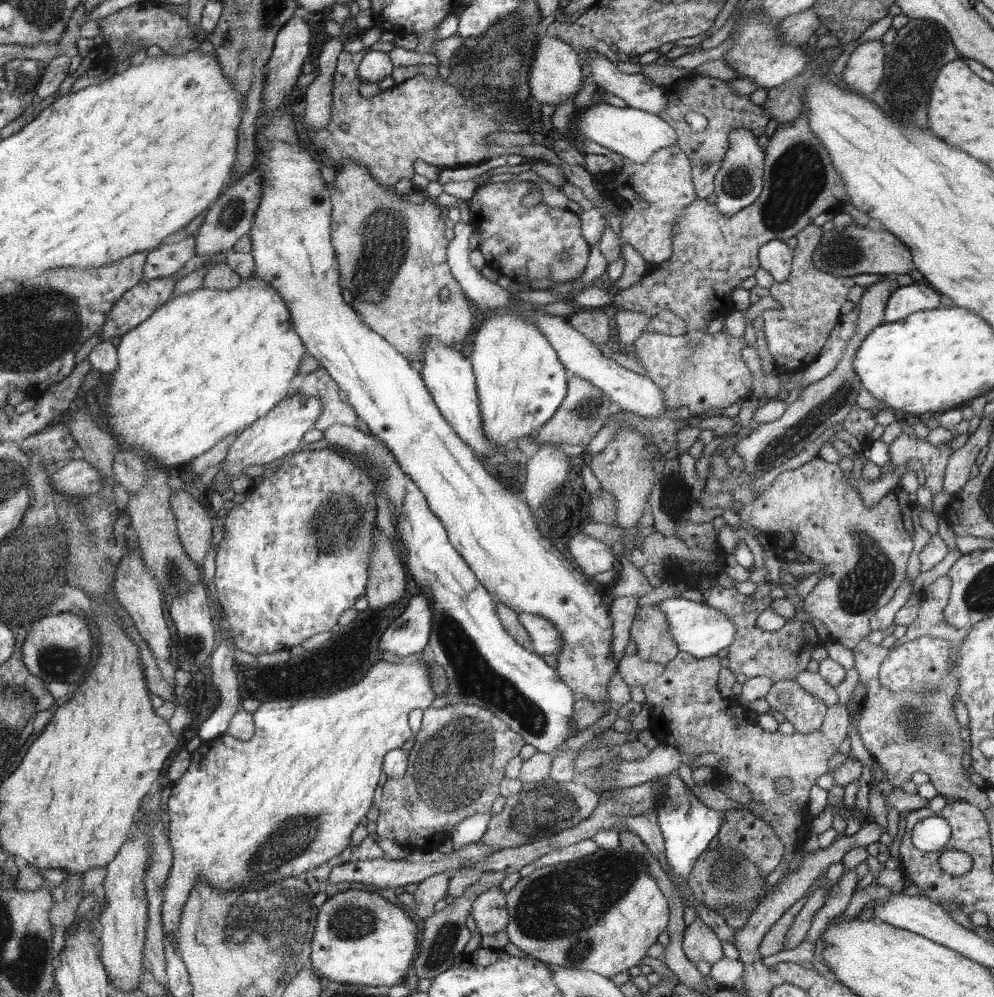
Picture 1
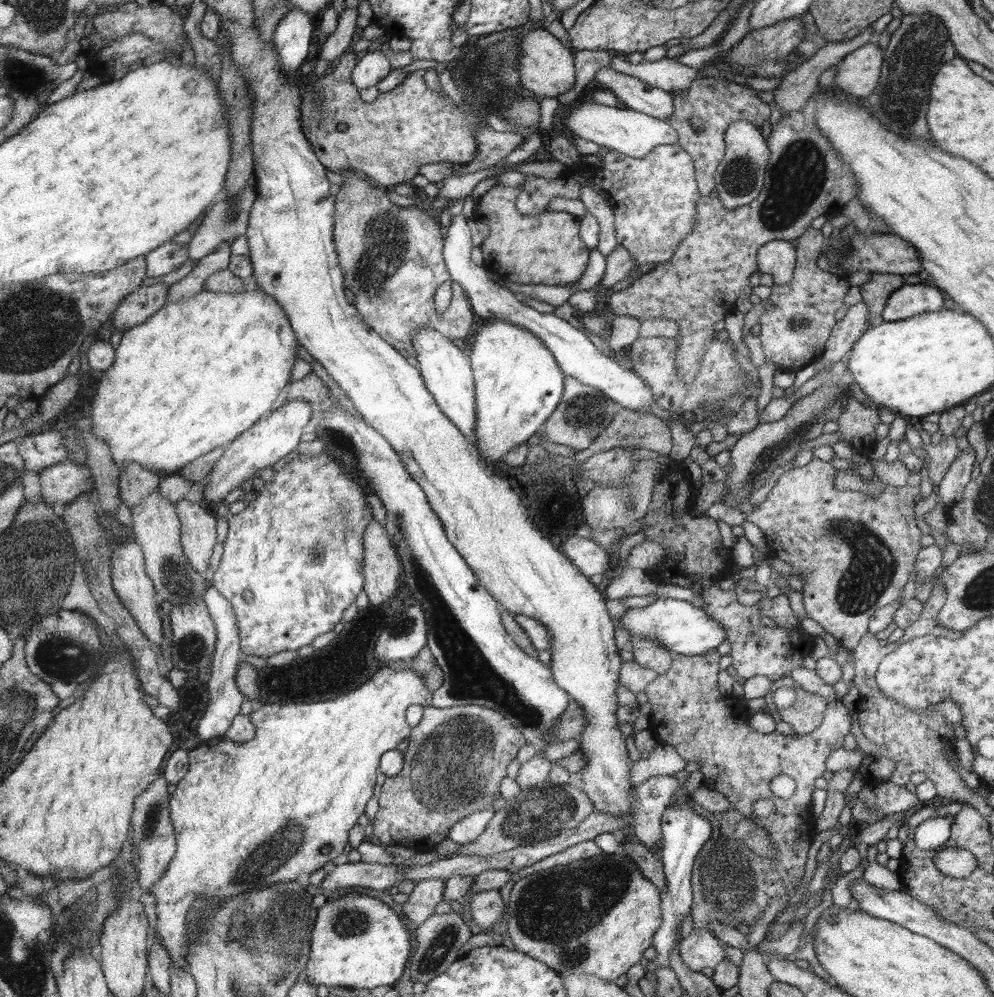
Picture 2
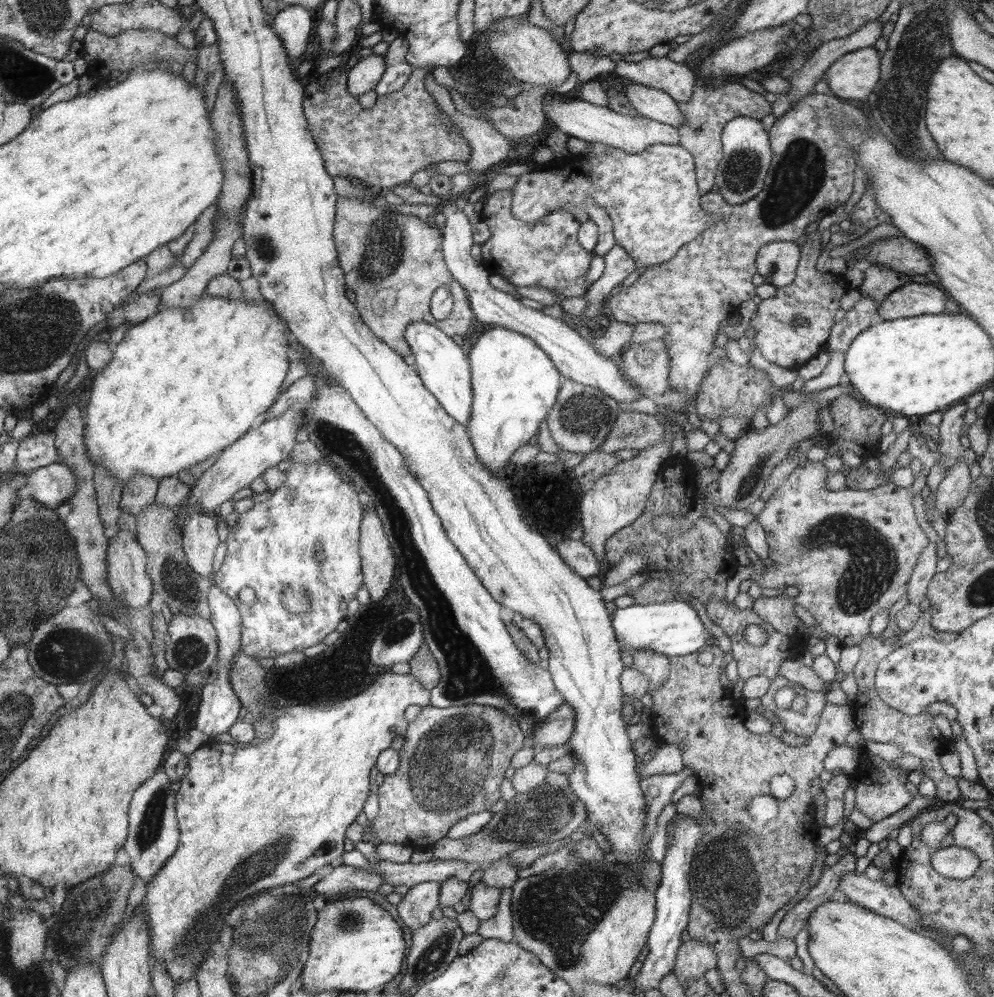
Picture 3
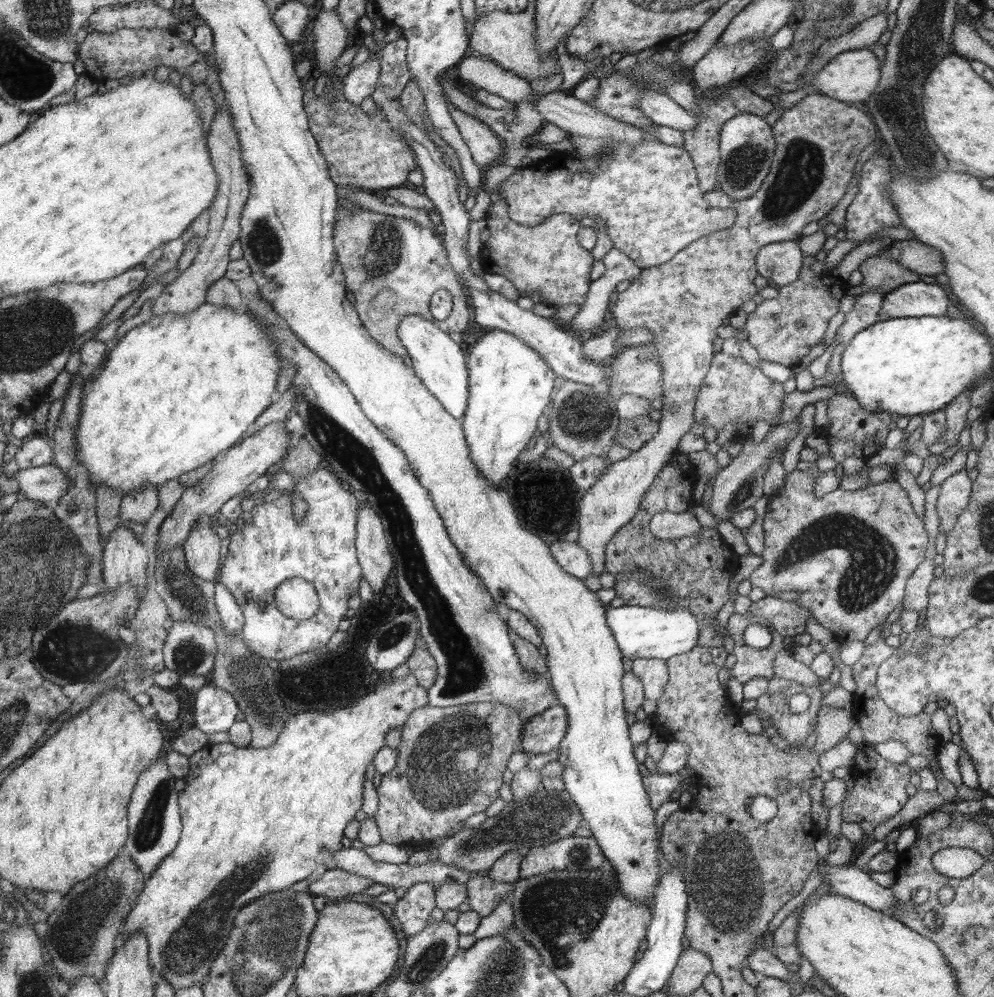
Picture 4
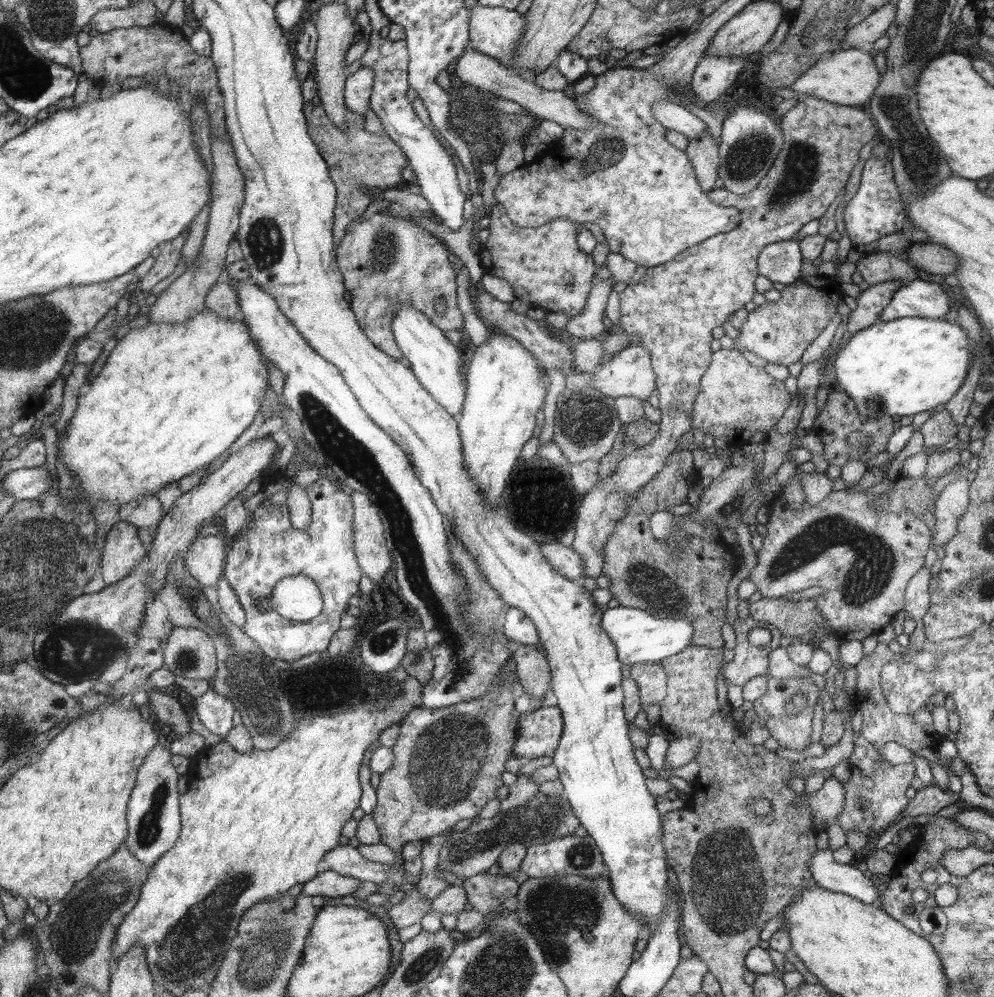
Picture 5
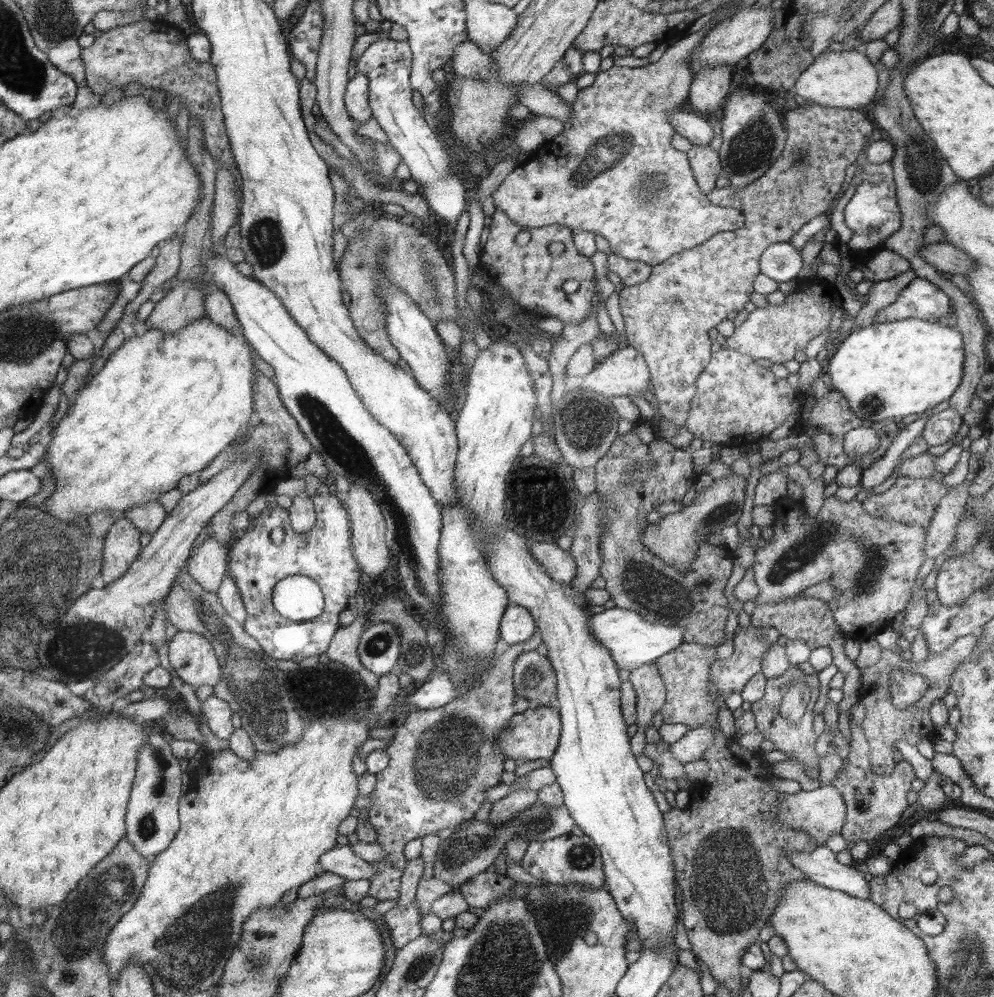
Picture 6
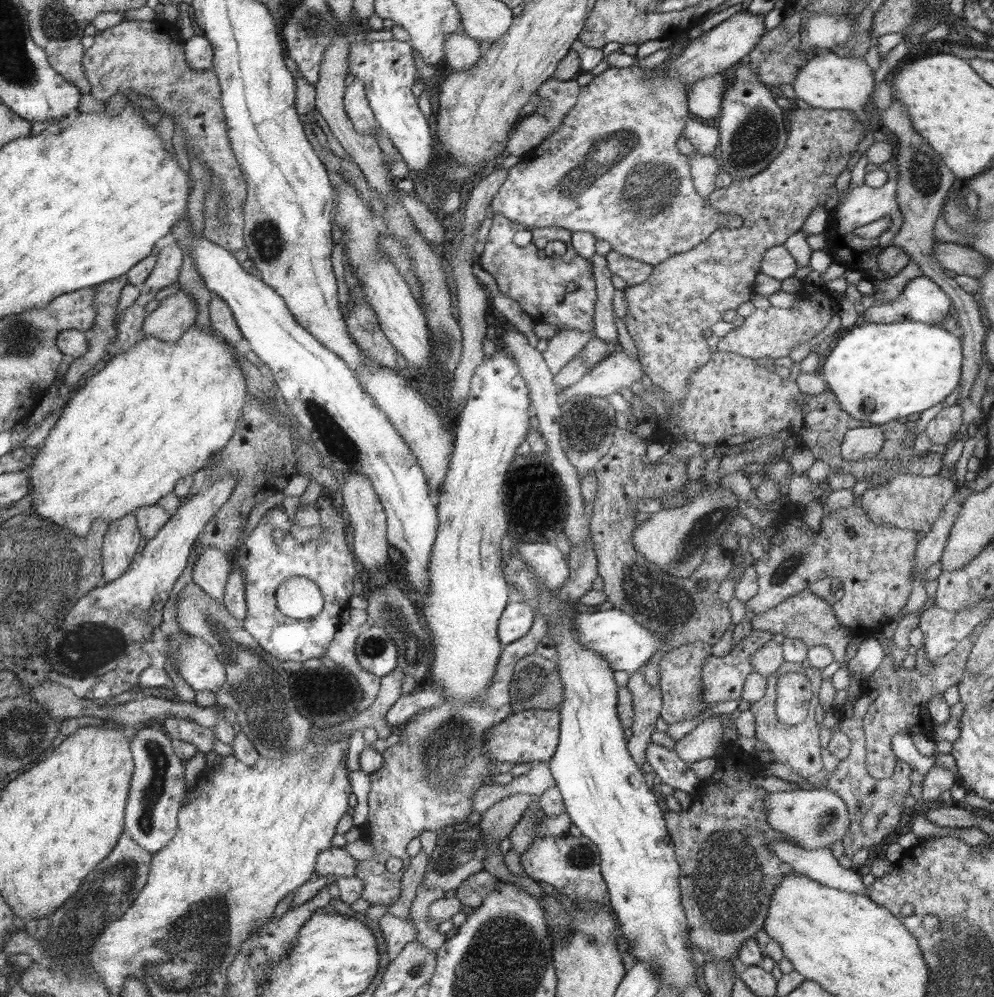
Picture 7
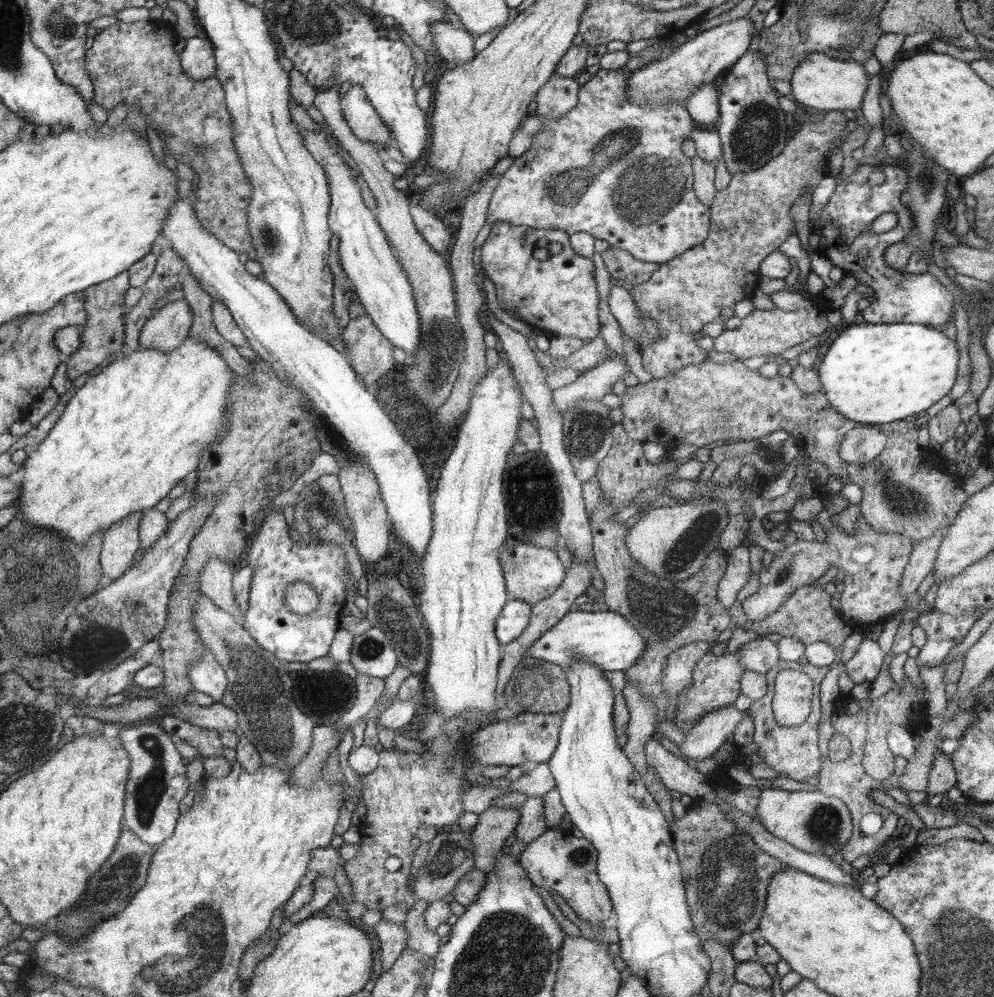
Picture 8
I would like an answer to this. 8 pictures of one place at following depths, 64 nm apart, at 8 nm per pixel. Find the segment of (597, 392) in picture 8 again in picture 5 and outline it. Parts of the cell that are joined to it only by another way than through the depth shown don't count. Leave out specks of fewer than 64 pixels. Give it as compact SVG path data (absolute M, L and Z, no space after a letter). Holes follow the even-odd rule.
M633 345L625 347L624 350L612 356L610 361L598 366L592 373L588 386L613 399L632 396L646 401L656 392L656 382L657 377L652 365L651 352L642 346Z

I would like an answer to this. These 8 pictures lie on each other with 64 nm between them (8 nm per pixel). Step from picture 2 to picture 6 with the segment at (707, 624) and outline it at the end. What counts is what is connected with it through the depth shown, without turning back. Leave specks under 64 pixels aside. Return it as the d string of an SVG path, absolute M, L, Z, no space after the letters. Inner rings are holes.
M618 607L594 614L588 623L594 629L596 639L604 644L604 647L610 649L616 664L630 672L638 667L654 663L668 652L674 652L684 641L684 629L680 625L652 623L644 619L639 612Z

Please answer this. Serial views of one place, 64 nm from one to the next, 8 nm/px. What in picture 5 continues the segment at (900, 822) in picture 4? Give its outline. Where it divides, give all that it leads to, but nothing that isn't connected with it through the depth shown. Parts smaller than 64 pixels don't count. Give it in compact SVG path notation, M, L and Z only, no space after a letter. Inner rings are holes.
M936 784L917 790L916 796L910 799L900 817L914 818L920 815L936 815L944 807L956 802L953 794L943 792Z

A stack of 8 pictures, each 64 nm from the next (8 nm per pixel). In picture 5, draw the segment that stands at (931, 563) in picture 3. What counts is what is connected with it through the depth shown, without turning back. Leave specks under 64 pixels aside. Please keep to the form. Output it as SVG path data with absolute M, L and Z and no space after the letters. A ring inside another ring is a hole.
M924 565L906 586L903 609L907 612L907 620L914 621L914 624L922 621L930 609L930 593L928 593L930 580L932 580L932 572Z

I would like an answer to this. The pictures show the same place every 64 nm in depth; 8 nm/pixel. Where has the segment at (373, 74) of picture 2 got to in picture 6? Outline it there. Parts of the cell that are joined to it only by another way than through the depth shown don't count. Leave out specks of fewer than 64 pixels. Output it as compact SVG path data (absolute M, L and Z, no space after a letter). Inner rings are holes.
M364 73L356 75L347 84L346 105L352 120L358 125L366 123L368 119L374 116L370 107L370 98L368 97L368 76Z

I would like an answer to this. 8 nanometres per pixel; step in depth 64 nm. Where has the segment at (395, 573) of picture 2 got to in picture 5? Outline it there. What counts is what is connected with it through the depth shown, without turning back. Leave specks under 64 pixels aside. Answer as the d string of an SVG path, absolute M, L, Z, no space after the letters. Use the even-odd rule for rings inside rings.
M354 490L350 494L355 507L355 552L360 568L374 583L380 584L392 568L391 549L387 546L380 508L366 494Z

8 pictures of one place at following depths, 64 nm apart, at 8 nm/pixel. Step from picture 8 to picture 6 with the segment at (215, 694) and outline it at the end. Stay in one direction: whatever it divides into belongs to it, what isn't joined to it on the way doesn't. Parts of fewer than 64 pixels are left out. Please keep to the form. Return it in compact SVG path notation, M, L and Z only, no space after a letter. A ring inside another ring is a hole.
M178 631L172 637L172 641L162 647L162 650L167 652L168 660L178 678L181 678L183 682L192 685L194 688L198 688L203 684L208 684L208 686L213 686L214 688L222 679L221 666L212 643L198 632Z

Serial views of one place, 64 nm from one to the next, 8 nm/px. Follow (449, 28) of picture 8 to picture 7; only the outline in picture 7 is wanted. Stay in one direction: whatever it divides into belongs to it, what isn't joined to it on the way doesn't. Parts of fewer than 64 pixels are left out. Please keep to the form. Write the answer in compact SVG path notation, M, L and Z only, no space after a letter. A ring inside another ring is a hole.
M461 29L454 34L448 34L444 40L444 52L446 52L447 68L453 72L464 72L476 68L476 62L482 58L483 48L479 46L477 39L468 36Z

